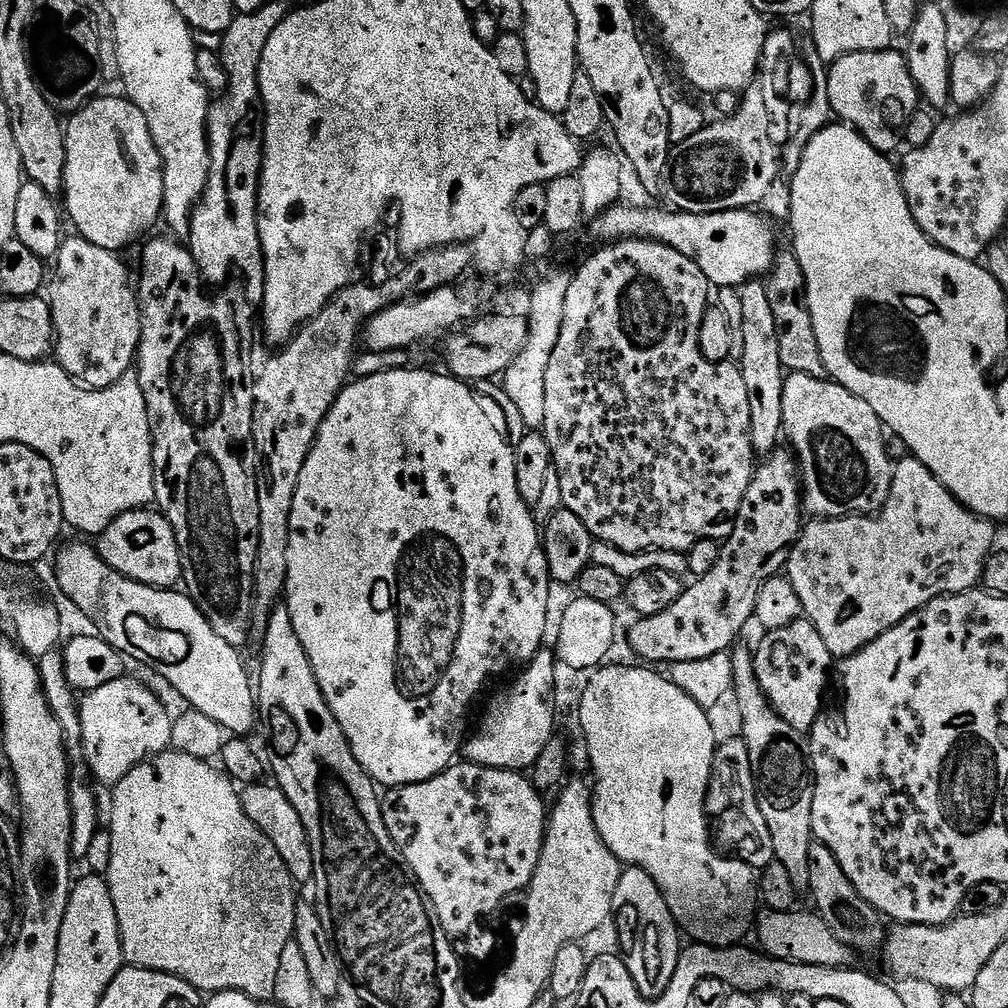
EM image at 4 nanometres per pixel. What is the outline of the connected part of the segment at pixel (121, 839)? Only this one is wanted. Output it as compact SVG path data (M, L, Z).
M167 750L134 766L111 789L112 857L108 860L106 879L110 898L114 898L114 910L118 914L118 930L124 959L133 968L149 968L182 978L202 994L241 992L255 1000L272 1002L276 999L274 985L278 978L282 950L286 950L286 946L294 940L298 888L290 870L286 870L286 862L282 862L282 854L278 854L274 842L270 842L270 838L266 838L266 834L262 834L262 830L258 830L258 826L254 826L254 822L246 818L246 810L242 810L237 785L223 771L215 772L212 766L209 761L191 757L190 754Z

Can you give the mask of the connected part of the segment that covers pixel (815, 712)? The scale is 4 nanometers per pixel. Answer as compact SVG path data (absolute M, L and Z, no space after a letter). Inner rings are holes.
M807 618L795 620L790 626L765 631L763 639L755 645L754 657L758 682L768 695L772 709L786 718L794 730L811 733L825 707L824 687L828 684L828 671L834 668L834 657L830 650L826 650L822 634L818 634Z

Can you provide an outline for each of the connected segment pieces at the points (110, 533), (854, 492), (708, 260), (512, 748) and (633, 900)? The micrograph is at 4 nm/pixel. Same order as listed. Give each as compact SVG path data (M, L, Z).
M151 507L135 508L110 522L107 530L100 533L94 547L100 556L118 574L146 586L172 590L181 583L180 551L170 522L159 510Z
M794 372L784 377L782 418L783 435L789 440L787 443L800 464L802 504L807 511L809 508L813 512L813 517L833 520L839 516L871 516L881 512L890 498L894 462L886 454L885 425L880 423L878 414L874 414L874 410L862 402L862 398L850 394L850 390L831 378L810 378L810 374Z
M615 206L604 212L595 221L596 228L604 242L619 242L622 240L656 240L659 244L670 246L674 250L684 252L706 274L709 285L720 288L739 289L740 285L750 280L764 278L771 273L777 263L776 236L772 228L757 213L752 210L737 210L735 212L704 212L702 215L693 212L663 212L660 208L622 208Z
M541 650L515 677L516 681L489 702L480 725L477 728L475 725L462 749L463 759L467 763L481 764L487 768L531 769L538 754L546 750L557 731L556 708L552 705L556 668L558 657L555 651Z
M628 866L621 871L618 878L612 911L615 913L616 929L620 932L622 959L630 970L634 986L638 986L638 990L647 1000L657 1000L659 996L666 994L666 986L670 986L670 978L674 978L674 970L682 951L682 932L676 919L672 917L666 898L658 890L654 878L646 874L646 870Z

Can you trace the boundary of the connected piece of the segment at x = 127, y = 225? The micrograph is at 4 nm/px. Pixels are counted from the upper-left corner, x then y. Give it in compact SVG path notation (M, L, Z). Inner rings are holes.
M97 95L88 101L84 107L79 108L77 112L71 113L70 119L67 121L66 131L64 134L64 145L66 146L66 170L64 171L64 191L62 193L62 202L66 207L66 216L72 219L75 231L83 238L94 242L94 246L102 246L102 250L110 250L111 252L123 253L123 248L128 248L135 242L139 236L147 237L152 227L162 220L164 210L164 162L158 152L158 146L154 142L154 138L150 134L150 126L146 122L146 114L142 114L142 110L138 110L138 106L131 100L120 96L104 96Z

